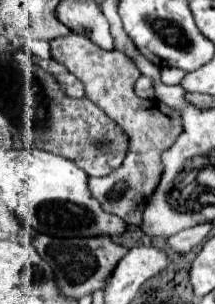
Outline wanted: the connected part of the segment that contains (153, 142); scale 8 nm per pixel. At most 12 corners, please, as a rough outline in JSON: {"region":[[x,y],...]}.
{"region":[[83,35],[51,41],[53,59],[129,137],[123,165],[91,195],[139,225],[181,133],[179,113],[139,99],[135,63]]}

